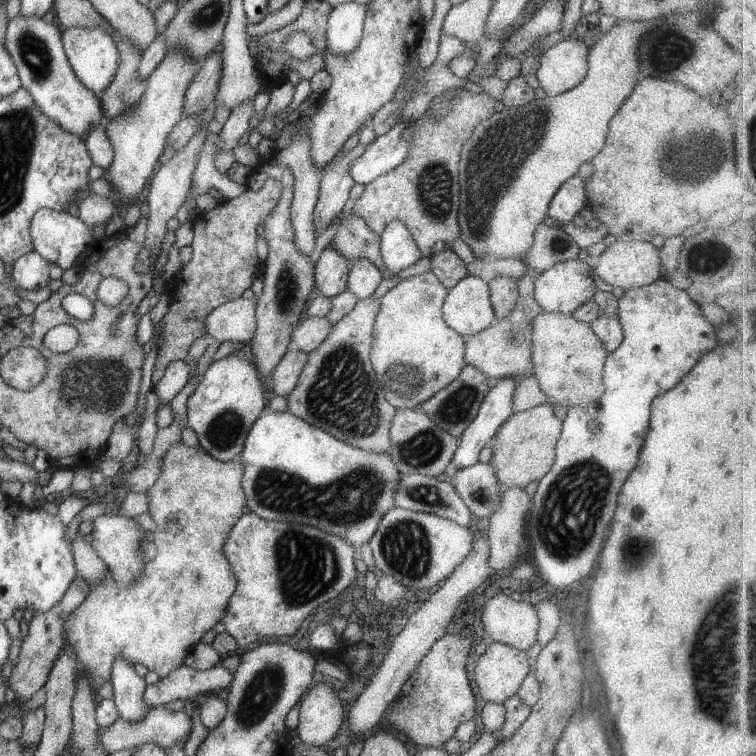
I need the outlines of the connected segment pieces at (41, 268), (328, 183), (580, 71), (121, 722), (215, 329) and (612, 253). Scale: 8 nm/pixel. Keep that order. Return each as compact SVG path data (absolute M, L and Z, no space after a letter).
M31 250L12 262L11 280L21 290L26 291L47 287L50 281L49 265L37 251Z
M356 144L356 146L344 156L337 158L331 170L322 170L322 177L318 188L318 199L316 200L312 212L312 225L314 235L317 237L327 226L333 224L333 220L345 200L348 198L349 189L354 185L354 180L349 174L348 166L354 158L363 154L366 146Z
M553 39L538 58L536 79L547 96L568 91L587 72L588 49L581 40Z
M165 707L148 708L148 711L137 721L128 721L117 717L111 724L98 730L98 741L108 755L115 751L134 748L145 743L153 743L166 749L175 742L185 742L191 729L191 717L187 711L170 711Z
M242 297L225 301L204 318L205 336L217 342L240 341L248 343L256 329L254 302Z
M615 241L591 261L593 272L611 286L636 289L661 276L659 251L650 241Z

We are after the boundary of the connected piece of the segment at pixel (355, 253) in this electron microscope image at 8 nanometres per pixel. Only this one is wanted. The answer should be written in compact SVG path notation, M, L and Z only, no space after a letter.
M350 214L347 218L335 223L335 235L333 238L331 237L329 245L335 248L338 253L345 254L347 260L365 257L369 263L383 272L383 262L379 252L379 235L369 229L364 220L355 214Z

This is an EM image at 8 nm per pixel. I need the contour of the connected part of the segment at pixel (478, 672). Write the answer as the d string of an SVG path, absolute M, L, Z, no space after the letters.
M491 643L476 661L473 682L484 701L503 703L517 692L529 670L526 651Z

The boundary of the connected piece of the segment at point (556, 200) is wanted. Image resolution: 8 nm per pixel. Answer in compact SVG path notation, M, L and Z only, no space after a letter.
M575 174L565 180L552 196L546 215L555 224L567 223L578 213L586 211L585 202L584 182Z

